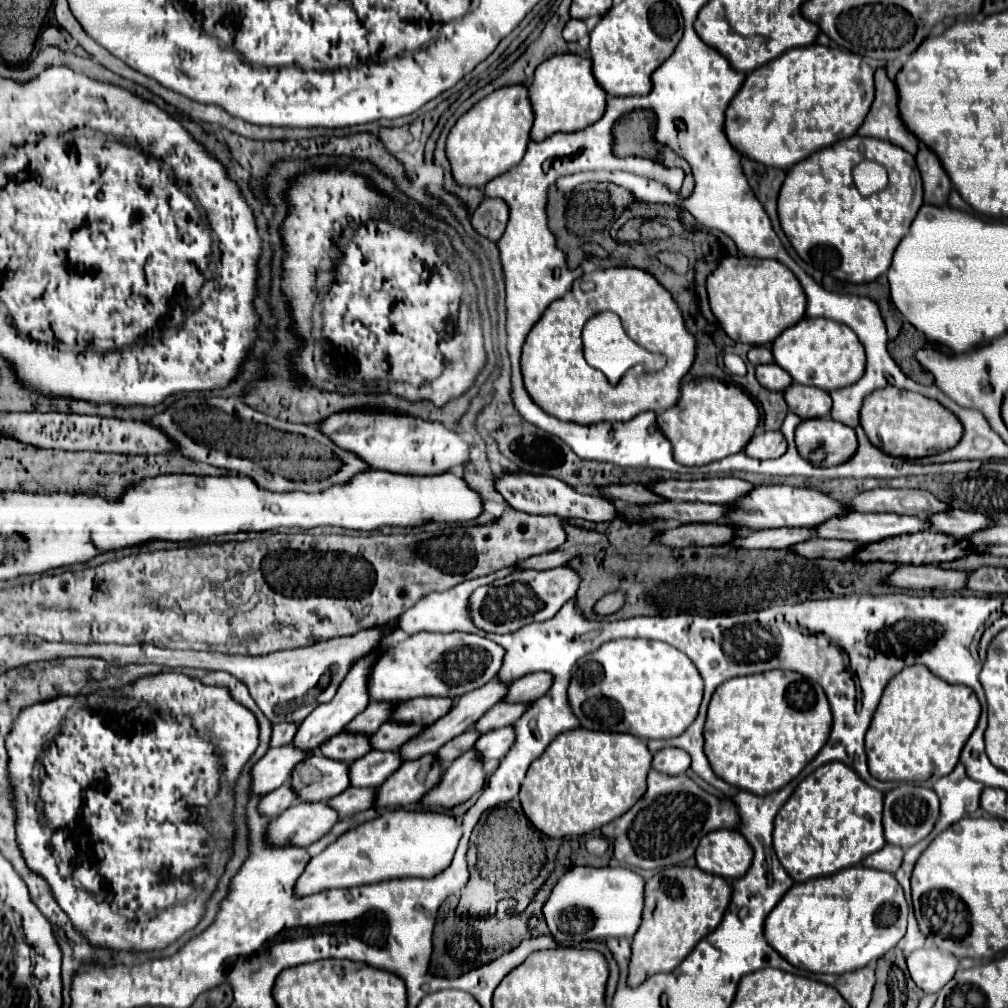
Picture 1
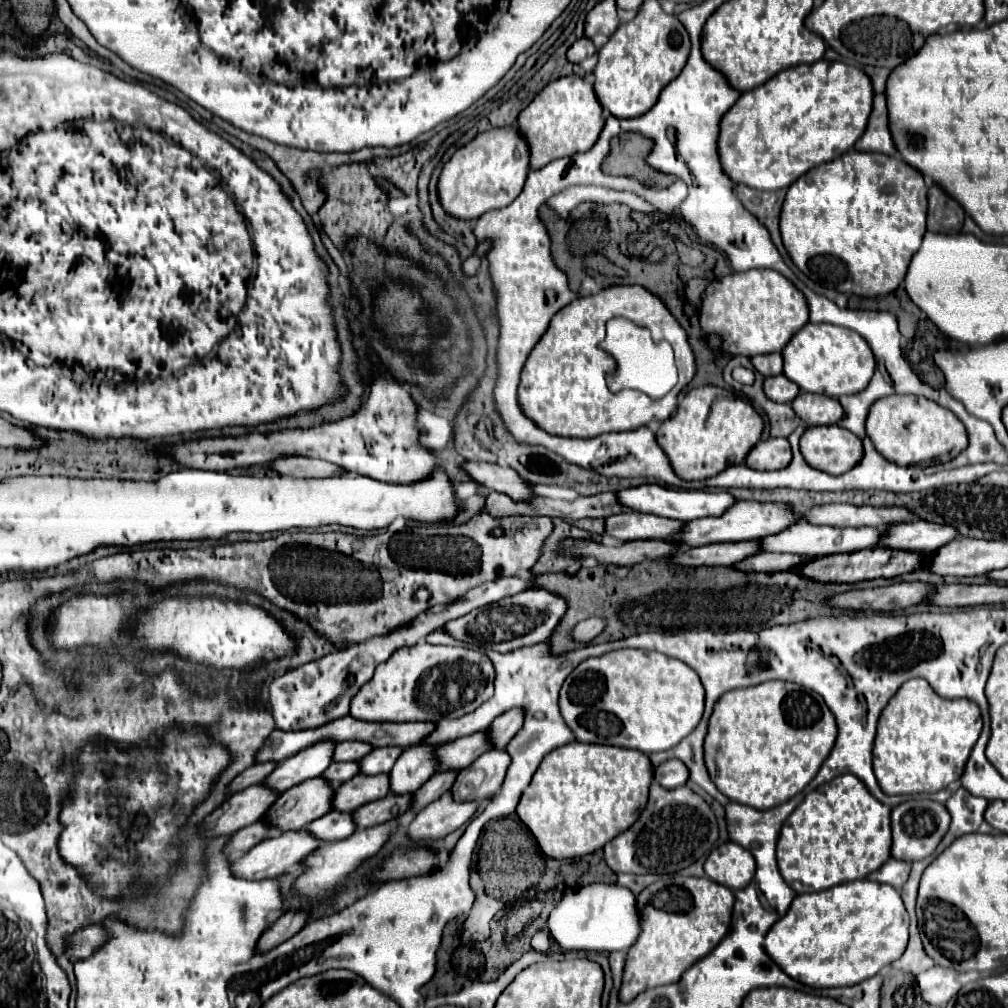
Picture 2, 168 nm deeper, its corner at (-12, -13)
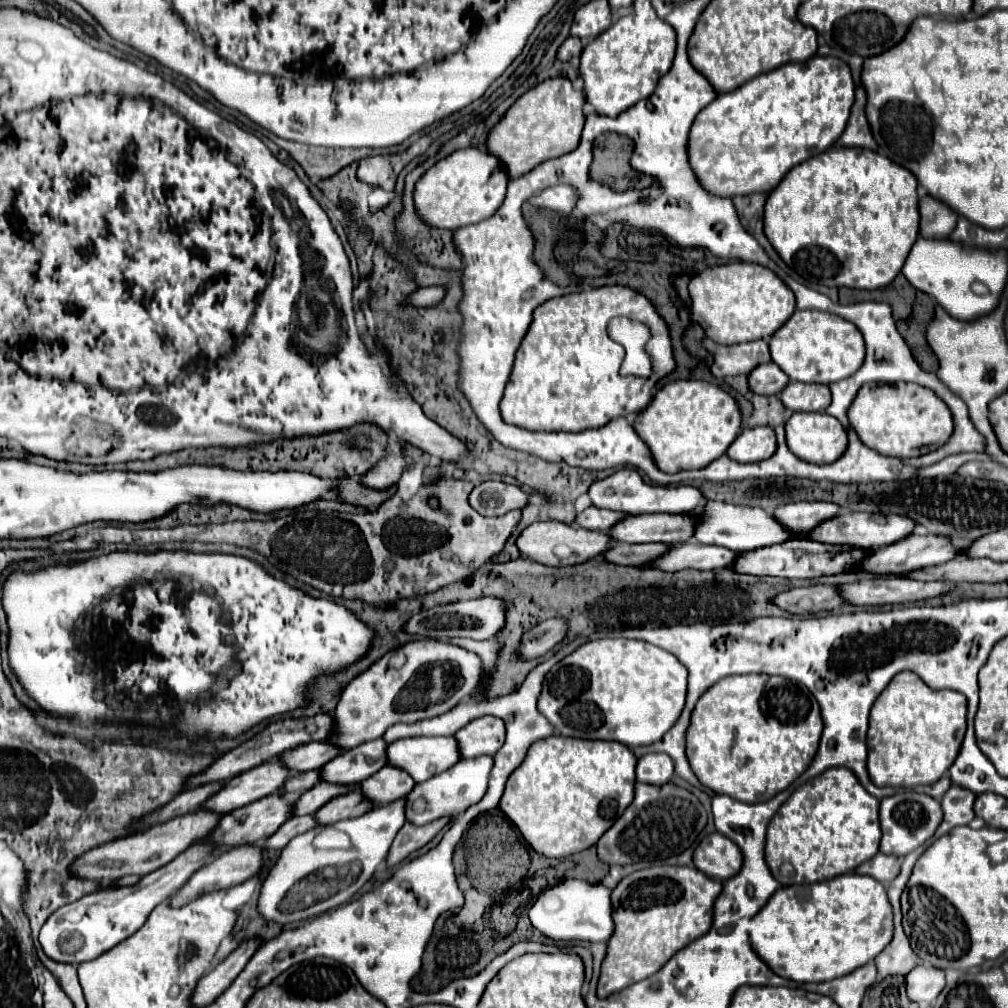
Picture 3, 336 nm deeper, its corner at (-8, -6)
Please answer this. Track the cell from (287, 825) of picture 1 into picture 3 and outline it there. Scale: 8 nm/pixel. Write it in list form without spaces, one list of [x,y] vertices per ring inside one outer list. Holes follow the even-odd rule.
[[[236,846],[214,856],[208,864],[196,870],[188,882],[170,898],[172,902],[190,902],[196,896],[228,890],[256,876],[262,866],[262,848],[260,846]]]

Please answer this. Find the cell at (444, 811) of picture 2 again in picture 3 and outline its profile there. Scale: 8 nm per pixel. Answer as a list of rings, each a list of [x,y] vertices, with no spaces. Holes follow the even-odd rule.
[[[448,818],[434,820],[426,826],[412,826],[410,822],[406,822],[402,826],[402,830],[396,834],[396,838],[392,842],[392,848],[388,852],[388,858],[386,858],[388,868],[400,864],[410,852],[414,852],[414,850],[422,848],[424,844],[428,844],[446,824],[448,824]]]

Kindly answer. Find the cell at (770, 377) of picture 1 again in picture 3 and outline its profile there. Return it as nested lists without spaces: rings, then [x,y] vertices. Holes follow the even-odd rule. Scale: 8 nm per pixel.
[[[774,362],[760,364],[760,366],[756,366],[756,370],[752,370],[752,374],[748,374],[750,390],[760,396],[780,394],[780,390],[786,384],[788,384],[788,376]]]

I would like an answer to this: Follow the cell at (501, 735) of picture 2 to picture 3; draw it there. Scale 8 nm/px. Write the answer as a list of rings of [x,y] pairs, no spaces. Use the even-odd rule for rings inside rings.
[[[482,716],[472,720],[468,726],[454,734],[456,742],[460,742],[460,758],[478,758],[478,756],[494,756],[496,750],[504,744],[504,722],[494,716]]]

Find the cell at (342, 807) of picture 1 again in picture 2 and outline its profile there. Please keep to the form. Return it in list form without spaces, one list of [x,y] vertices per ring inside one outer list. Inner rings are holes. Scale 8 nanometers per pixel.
[[[332,811],[326,817],[316,819],[312,825],[306,827],[308,831],[312,831],[320,841],[330,841],[330,839],[344,839],[348,837],[352,831],[356,831],[356,823],[352,813],[344,813],[344,811]]]

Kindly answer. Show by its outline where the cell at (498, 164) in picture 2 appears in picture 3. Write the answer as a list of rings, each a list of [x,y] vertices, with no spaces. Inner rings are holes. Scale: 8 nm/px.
[[[484,148],[456,150],[434,164],[414,186],[414,206],[418,218],[432,228],[458,230],[490,218],[504,200],[508,176],[504,166]]]

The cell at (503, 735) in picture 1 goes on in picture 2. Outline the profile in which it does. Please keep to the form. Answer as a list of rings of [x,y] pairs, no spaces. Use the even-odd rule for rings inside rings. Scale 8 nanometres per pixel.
[[[492,749],[462,769],[452,787],[456,801],[482,801],[502,785],[510,757],[504,749]]]

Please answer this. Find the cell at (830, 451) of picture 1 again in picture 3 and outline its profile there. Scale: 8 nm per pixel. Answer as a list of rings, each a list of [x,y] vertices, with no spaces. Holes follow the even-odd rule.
[[[794,412],[786,422],[786,444],[806,462],[830,464],[844,454],[848,436],[842,424],[826,412]]]

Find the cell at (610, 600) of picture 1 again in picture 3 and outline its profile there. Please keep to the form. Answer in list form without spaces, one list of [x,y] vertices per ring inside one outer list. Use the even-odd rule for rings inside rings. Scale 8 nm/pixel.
[[[560,618],[536,624],[528,632],[524,632],[524,638],[520,640],[520,646],[516,650],[518,660],[532,660],[546,654],[564,638],[564,634],[566,634],[566,622]]]

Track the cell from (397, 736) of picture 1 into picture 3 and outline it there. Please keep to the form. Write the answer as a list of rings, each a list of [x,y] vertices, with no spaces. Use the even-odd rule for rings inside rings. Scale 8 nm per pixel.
[[[382,738],[364,742],[344,754],[338,754],[320,768],[320,780],[330,784],[354,786],[376,774],[386,764],[386,742]]]

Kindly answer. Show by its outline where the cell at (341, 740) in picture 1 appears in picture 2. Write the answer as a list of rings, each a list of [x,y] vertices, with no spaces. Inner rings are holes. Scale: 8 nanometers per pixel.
[[[346,761],[346,763],[332,763],[324,773],[322,777],[328,781],[328,783],[334,783],[334,781],[348,781],[352,777],[356,777],[360,773],[360,765],[356,761]]]

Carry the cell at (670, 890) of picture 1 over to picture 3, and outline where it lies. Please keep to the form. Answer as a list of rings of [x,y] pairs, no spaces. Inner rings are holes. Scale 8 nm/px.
[[[650,866],[624,876],[612,888],[612,920],[616,932],[608,940],[596,988],[598,996],[606,998],[652,976],[672,954],[704,936],[712,926],[712,906],[720,890],[720,880],[690,866]]]

